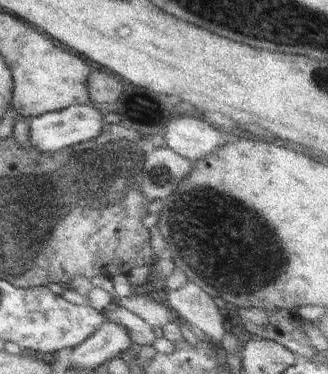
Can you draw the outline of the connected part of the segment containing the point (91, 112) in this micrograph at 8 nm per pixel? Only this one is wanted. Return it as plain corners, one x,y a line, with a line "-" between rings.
92,103
87,105
73,105
57,112
45,113
29,120
29,140
33,146
41,150
61,150
69,148
69,144
79,144
93,140
103,130
103,116

